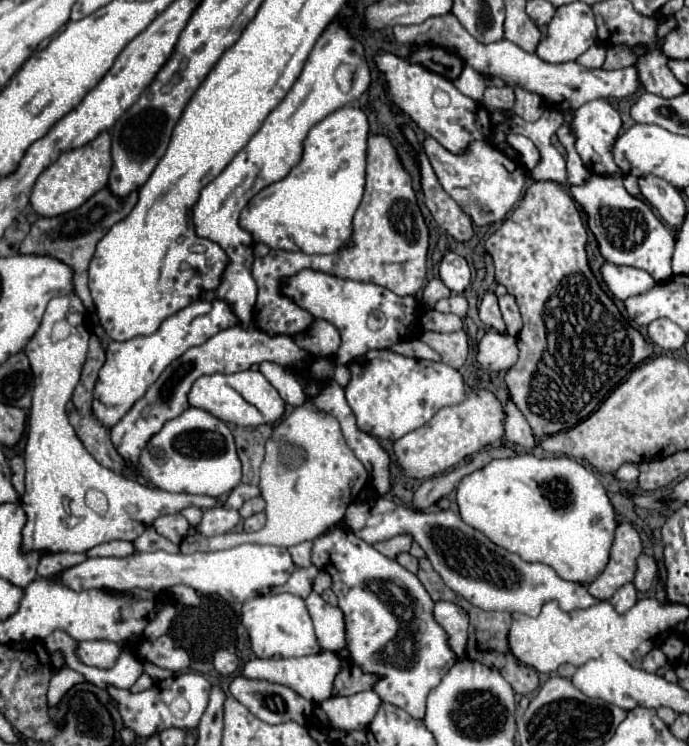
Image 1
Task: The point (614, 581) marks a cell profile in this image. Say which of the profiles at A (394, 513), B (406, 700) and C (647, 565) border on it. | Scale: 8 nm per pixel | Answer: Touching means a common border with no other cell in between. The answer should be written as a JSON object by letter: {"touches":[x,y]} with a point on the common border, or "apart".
{"A":{"touches":[591,594]},"B":"apart","C":{"touches":[636,566]}}

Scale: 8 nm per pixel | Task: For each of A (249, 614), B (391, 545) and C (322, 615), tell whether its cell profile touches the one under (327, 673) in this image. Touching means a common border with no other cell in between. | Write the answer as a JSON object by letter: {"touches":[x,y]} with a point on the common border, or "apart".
{"A":{"touches":[290,656]},"B":"apart","C":{"touches":[329,650]}}

